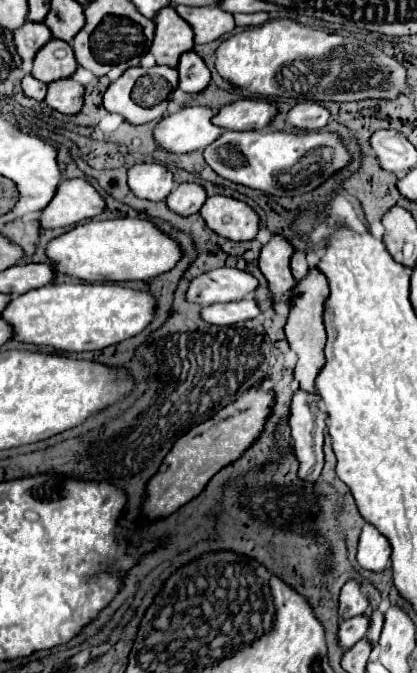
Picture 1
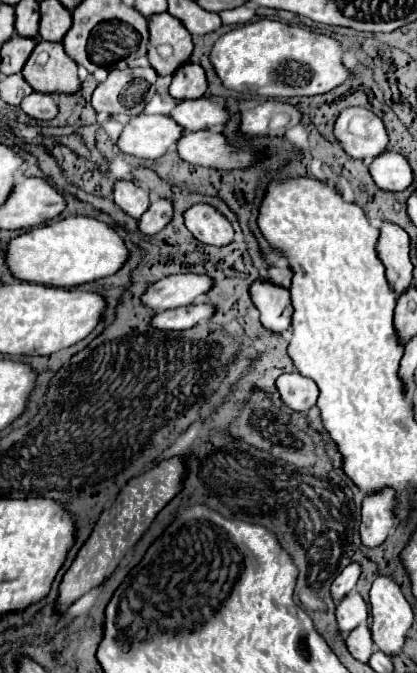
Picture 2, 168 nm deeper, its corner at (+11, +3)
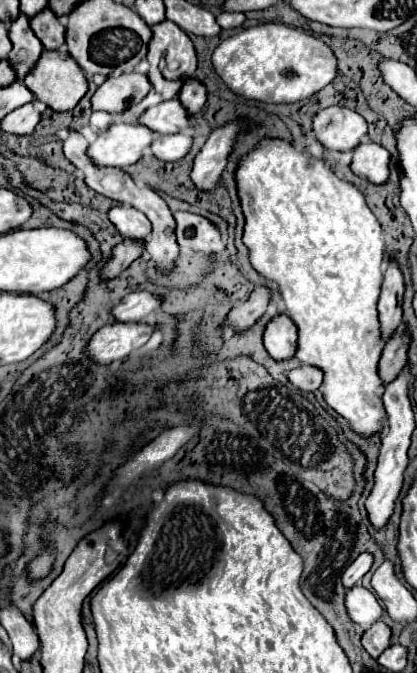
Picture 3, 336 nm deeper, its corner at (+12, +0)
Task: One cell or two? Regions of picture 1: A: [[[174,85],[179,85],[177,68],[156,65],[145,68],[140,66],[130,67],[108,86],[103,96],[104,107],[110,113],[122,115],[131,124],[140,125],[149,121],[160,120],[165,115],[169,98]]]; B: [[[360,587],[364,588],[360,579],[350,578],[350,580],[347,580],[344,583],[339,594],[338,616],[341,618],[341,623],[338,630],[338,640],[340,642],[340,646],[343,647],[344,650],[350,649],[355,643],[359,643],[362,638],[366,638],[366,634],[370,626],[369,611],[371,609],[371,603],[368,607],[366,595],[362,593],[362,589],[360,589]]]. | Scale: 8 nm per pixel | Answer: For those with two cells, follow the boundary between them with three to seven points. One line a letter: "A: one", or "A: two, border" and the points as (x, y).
A: one
B: two, border (368, 613), (350, 616), (341, 620)

